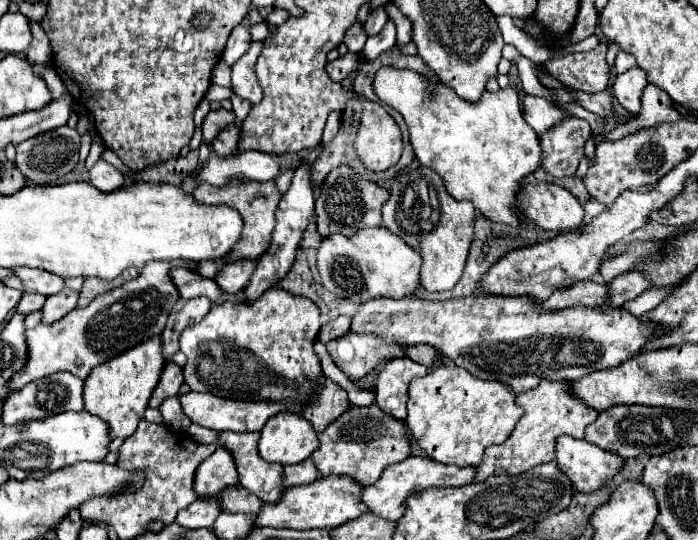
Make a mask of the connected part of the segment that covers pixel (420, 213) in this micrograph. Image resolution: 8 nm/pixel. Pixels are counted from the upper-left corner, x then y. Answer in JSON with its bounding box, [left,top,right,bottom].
[383,162,475,292]

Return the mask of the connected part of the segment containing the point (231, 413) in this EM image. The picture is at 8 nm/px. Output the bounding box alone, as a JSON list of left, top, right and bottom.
[179,392,301,432]

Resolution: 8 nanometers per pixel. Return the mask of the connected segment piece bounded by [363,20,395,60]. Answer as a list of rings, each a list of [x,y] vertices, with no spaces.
[[[387,20],[385,28],[377,36],[367,38],[367,42],[363,46],[363,50],[365,50],[363,58],[373,60],[373,58],[377,58],[377,54],[381,54],[381,52],[385,52],[385,50],[389,50],[393,46],[395,46],[395,22]]]

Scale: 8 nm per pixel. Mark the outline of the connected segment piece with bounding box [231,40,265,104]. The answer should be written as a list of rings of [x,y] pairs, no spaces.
[[[265,40],[260,42],[251,42],[251,48],[231,66],[233,70],[233,92],[251,104],[259,104],[263,100],[263,90],[257,84],[253,64],[257,62],[257,56],[263,48]]]

